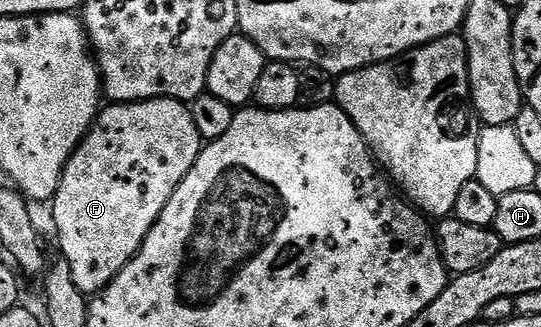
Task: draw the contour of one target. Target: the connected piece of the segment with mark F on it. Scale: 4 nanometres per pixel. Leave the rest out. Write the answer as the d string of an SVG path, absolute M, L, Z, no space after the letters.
M160 98L138 102L111 102L100 111L99 115L95 117L94 124L88 130L87 137L75 147L75 152L67 159L67 165L61 174L61 182L55 191L54 201L50 205L50 208L52 207L51 216L55 219L55 228L59 231L59 248L63 251L60 253L62 259L69 262L69 270L73 270L73 282L77 282L77 290L81 290L85 294L98 294L115 281L119 271L139 253L139 248L145 242L149 230L153 230L153 226L159 221L161 210L165 210L169 198L173 198L177 186L181 186L185 174L189 174L189 170L193 170L199 153L203 151L204 147L205 141L193 123L190 107L184 101Z

